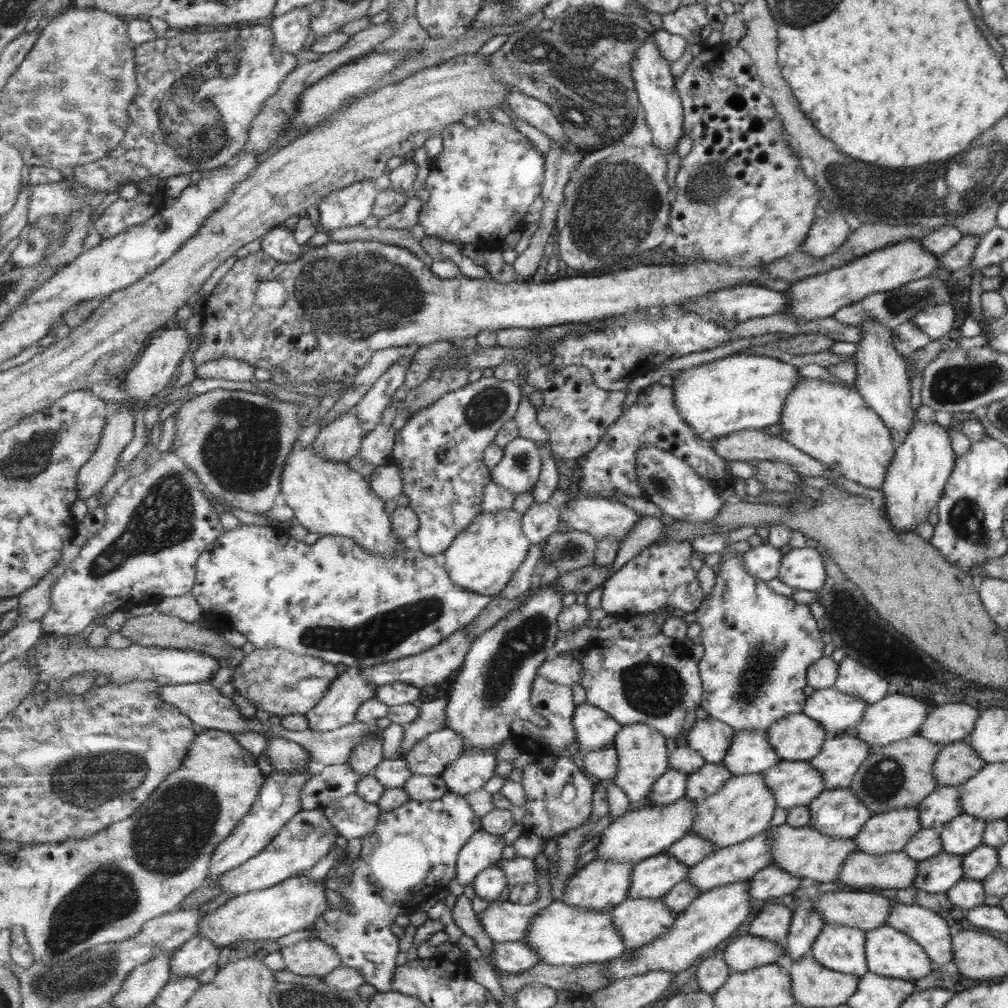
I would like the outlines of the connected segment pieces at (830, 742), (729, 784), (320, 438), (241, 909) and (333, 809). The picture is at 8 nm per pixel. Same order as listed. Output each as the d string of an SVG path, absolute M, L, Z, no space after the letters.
M842 733L825 738L819 754L808 761L822 776L823 790L842 789L851 784L863 759L871 752L869 745L855 734Z
M761 773L735 776L725 781L715 794L698 801L691 833L699 833L699 837L711 841L719 849L737 845L767 829L775 807L775 797L767 785L763 784Z
M356 410L345 412L339 420L320 429L313 447L319 456L329 458L331 462L349 462L358 456L366 431L359 422Z
M299 875L278 885L240 894L227 900L201 920L198 934L209 938L221 948L229 944L241 946L243 942L250 943L253 940L266 938L277 941L287 934L315 925L315 922L325 916L327 910L329 910L327 880L323 877L315 881L309 878L309 875Z
M359 793L333 800L329 806L323 807L323 811L339 835L347 840L363 839L371 834L377 828L382 813L377 803L365 800Z

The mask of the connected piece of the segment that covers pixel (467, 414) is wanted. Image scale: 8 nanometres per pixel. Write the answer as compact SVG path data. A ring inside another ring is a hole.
M495 374L481 377L462 389L443 394L439 401L411 416L403 429L396 432L390 462L395 461L401 465L404 494L410 500L410 508L417 512L421 520L420 530L413 542L426 556L445 554L454 545L454 540L459 534L462 534L479 514L485 512L482 508L484 495L492 478L484 456L491 443L496 440L499 429L515 418L521 400L523 400L523 390L518 380L503 380Z

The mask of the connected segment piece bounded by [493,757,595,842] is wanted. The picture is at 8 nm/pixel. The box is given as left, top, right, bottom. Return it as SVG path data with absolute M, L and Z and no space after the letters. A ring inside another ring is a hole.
M558 757L553 763L551 770L547 772L541 768L538 759L522 768L523 779L521 780L521 784L525 791L525 796L527 796L525 805L515 806L511 800L505 798L505 794L499 792L493 796L493 799L495 799L495 808L499 807L513 811L515 822L523 824L523 832L537 834L550 840L550 842L562 832L567 832L571 828L577 828L577 826L581 826L583 823L587 824L588 818L591 816L593 796L595 796L595 782L573 760L569 760L568 757ZM567 784L572 784L576 788L576 796L569 803L561 800L563 788Z

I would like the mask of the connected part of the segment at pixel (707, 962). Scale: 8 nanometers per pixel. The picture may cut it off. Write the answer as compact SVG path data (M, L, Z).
M717 950L717 954L711 952L697 962L696 977L699 978L699 992L707 994L717 991L733 973L719 956L719 952L721 950Z

